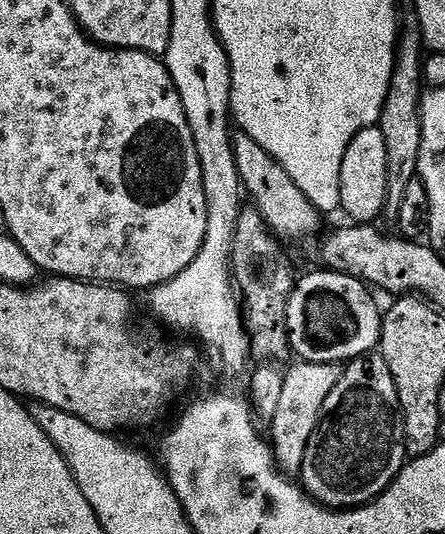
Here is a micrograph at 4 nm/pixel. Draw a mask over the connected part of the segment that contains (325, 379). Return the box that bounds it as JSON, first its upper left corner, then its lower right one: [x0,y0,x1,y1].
[269,362,344,478]

